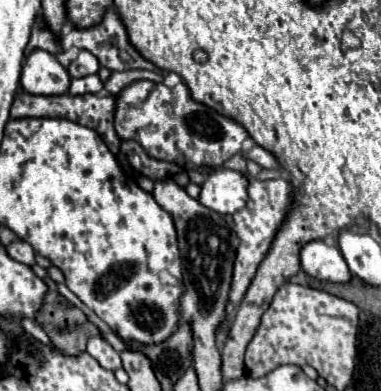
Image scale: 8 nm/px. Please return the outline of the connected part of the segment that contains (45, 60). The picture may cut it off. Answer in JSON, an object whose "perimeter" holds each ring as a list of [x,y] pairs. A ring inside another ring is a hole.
{"perimeter":[[[32,50],[24,60],[20,86],[30,94],[66,94],[70,76],[54,54],[46,50]]]}

